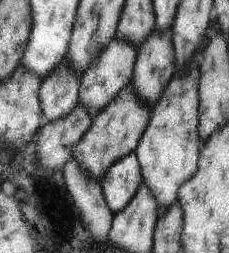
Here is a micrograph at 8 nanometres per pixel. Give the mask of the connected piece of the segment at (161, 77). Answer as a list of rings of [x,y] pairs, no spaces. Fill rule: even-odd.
[[[157,28],[139,45],[131,89],[145,103],[157,103],[163,89],[176,73],[171,28],[159,33]]]

